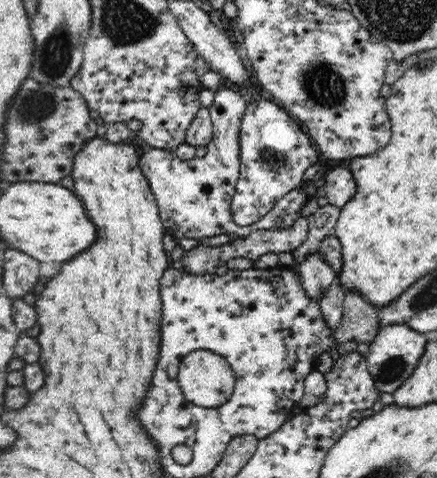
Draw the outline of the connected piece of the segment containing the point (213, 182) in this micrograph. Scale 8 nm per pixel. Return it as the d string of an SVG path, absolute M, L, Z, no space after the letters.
M220 86L214 91L212 105L208 107L212 129L212 139L203 157L182 160L175 152L151 148L140 157L139 165L143 175L150 183L156 199L161 221L166 233L175 240L198 239L214 235L233 235L233 239L244 238L257 230L286 230L301 218L302 205L309 199L306 188L309 179L289 191L272 209L270 215L262 217L257 223L241 227L231 217L232 197L240 174L239 134L243 114L247 109L249 94Z

